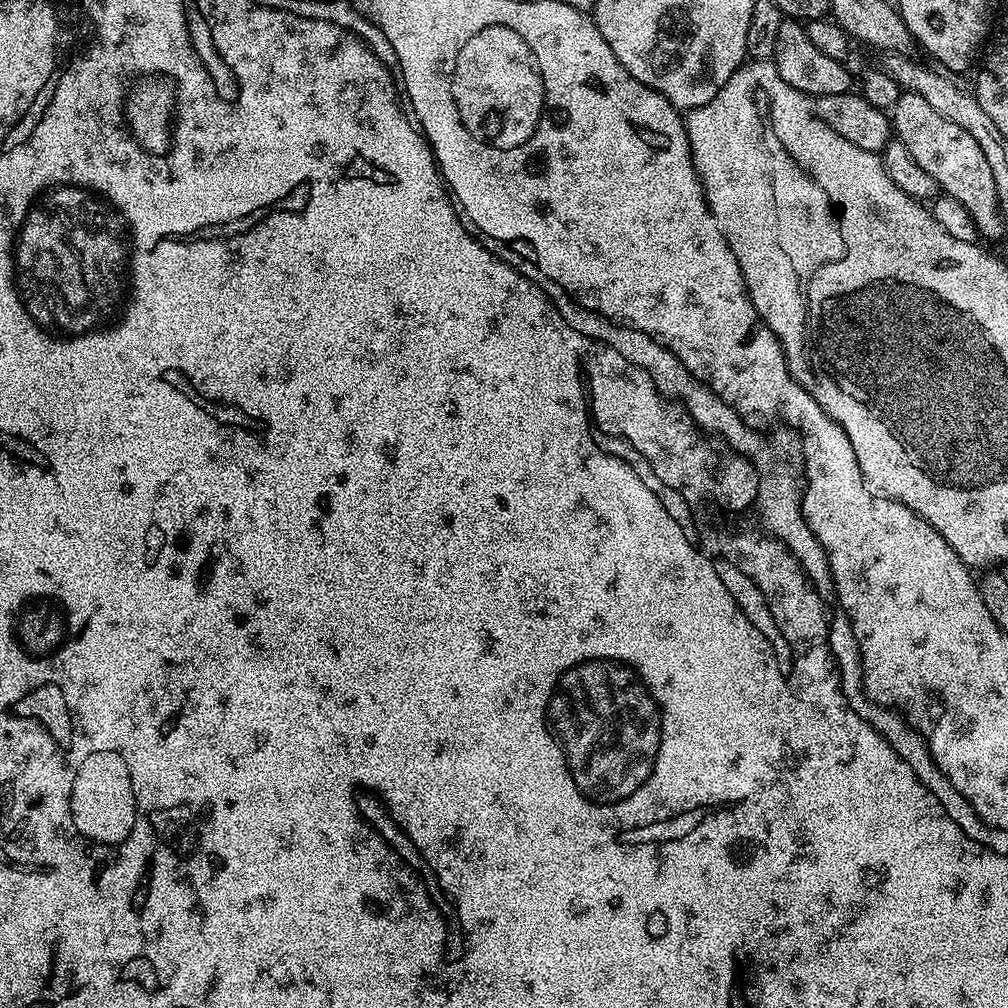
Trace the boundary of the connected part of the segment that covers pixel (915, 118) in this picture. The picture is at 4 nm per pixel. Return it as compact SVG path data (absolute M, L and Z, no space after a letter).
M901 91L898 102L891 110L890 119L895 139L900 140L902 146L910 150L910 158L914 158L914 162L918 162L918 166L922 166L922 170L926 170L926 174L934 178L937 189L945 196L958 198L958 202L962 202L962 206L970 210L970 218L974 218L977 233L983 239L984 236L988 240L1002 239L1006 222L1000 213L998 186L994 186L994 173L986 163L986 154L982 154L982 146L978 146L978 142L974 142L974 138L970 138L970 134L966 134L966 130L962 130L958 122L942 118L942 114L938 114L938 110L933 110L926 102L926 98L922 98L922 94L917 92Z

